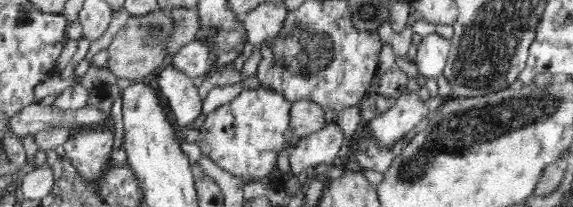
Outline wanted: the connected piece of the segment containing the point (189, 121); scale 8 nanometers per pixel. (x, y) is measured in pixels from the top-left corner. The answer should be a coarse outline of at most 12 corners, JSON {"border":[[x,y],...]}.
{"border":[[171,65],[154,80],[174,126],[193,126],[202,100]]}

